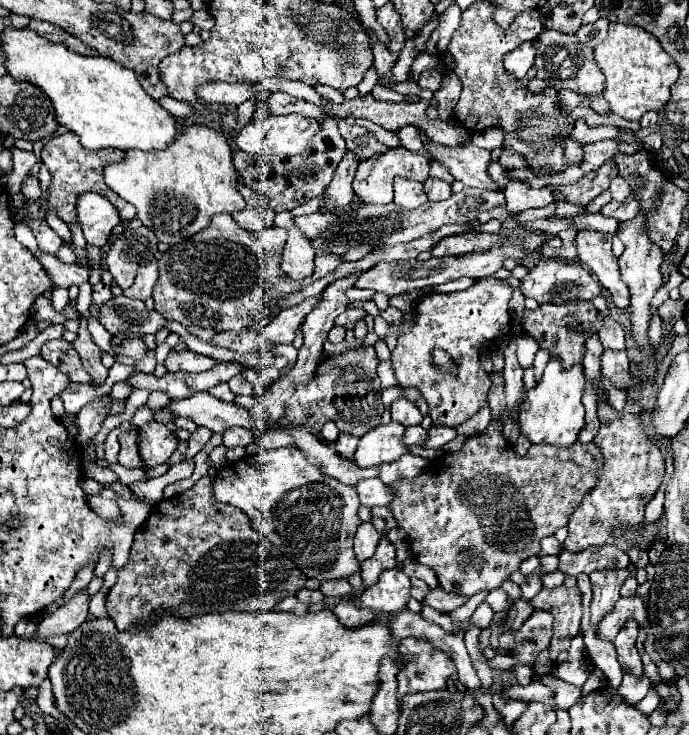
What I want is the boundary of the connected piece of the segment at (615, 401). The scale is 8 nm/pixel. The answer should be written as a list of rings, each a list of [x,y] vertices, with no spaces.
[[[603,375],[601,382],[605,391],[609,395],[609,401],[616,411],[622,411],[626,405],[626,394],[623,390],[614,386],[614,384]]]

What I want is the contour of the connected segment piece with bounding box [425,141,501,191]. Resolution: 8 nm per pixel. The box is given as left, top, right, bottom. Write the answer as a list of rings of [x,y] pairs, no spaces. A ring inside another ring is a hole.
[[[425,143],[425,147],[433,153],[435,161],[443,163],[445,167],[451,169],[455,179],[459,179],[465,185],[477,187],[477,189],[487,189],[487,191],[501,191],[501,187],[487,175],[489,167],[489,151],[479,149],[475,145],[465,145],[465,147],[445,147],[439,143]]]

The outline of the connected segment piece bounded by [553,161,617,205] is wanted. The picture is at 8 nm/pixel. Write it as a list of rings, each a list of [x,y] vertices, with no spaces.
[[[607,161],[597,171],[587,173],[573,187],[553,187],[553,189],[557,193],[557,199],[565,199],[565,201],[577,203],[577,205],[587,205],[597,195],[601,195],[603,191],[609,189],[609,183],[615,175],[617,175],[617,165],[613,161]]]

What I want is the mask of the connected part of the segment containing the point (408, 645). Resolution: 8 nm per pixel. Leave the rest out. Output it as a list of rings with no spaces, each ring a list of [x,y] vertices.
[[[407,637],[399,641],[401,655],[405,655],[405,667],[399,669],[397,699],[405,693],[443,689],[447,677],[455,673],[455,663],[427,639]]]

